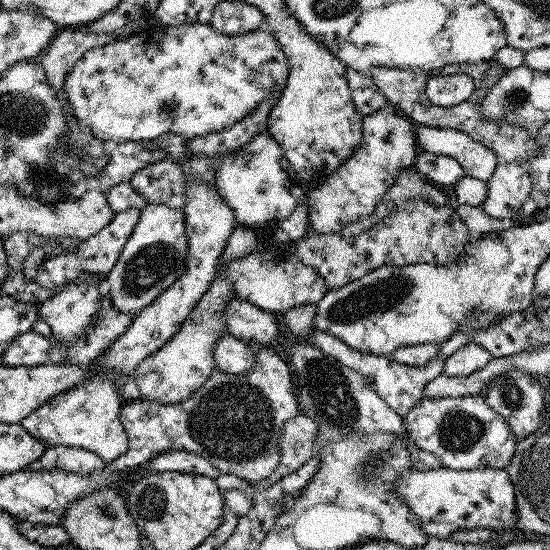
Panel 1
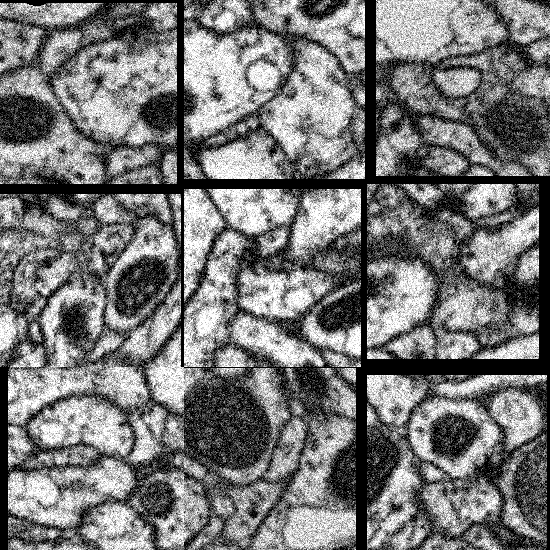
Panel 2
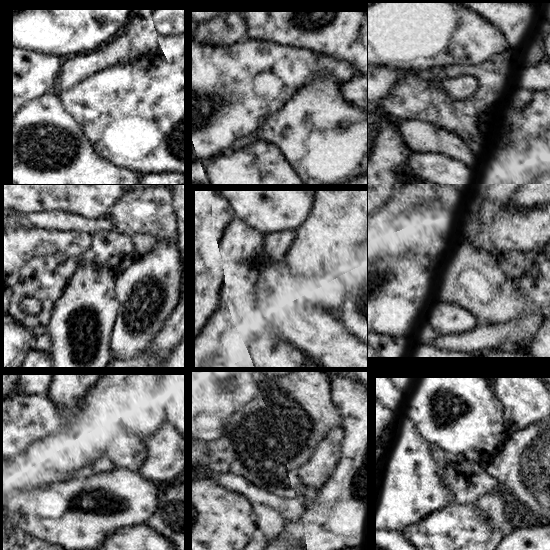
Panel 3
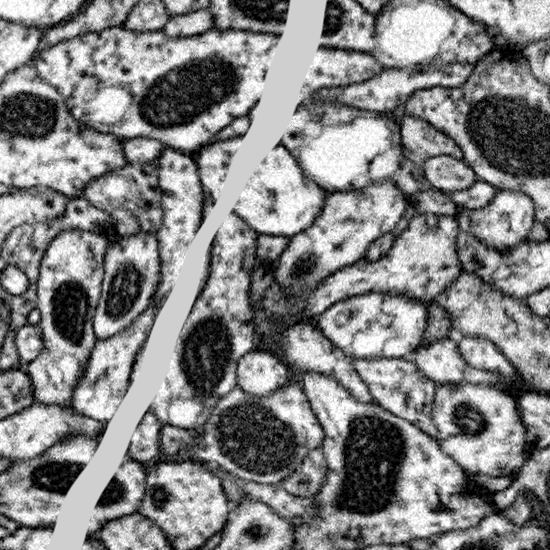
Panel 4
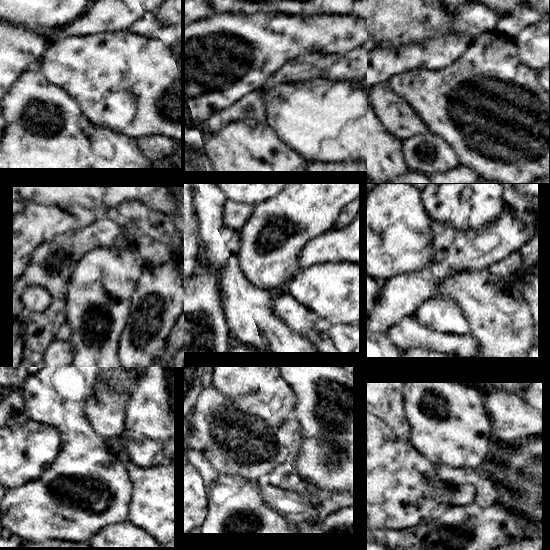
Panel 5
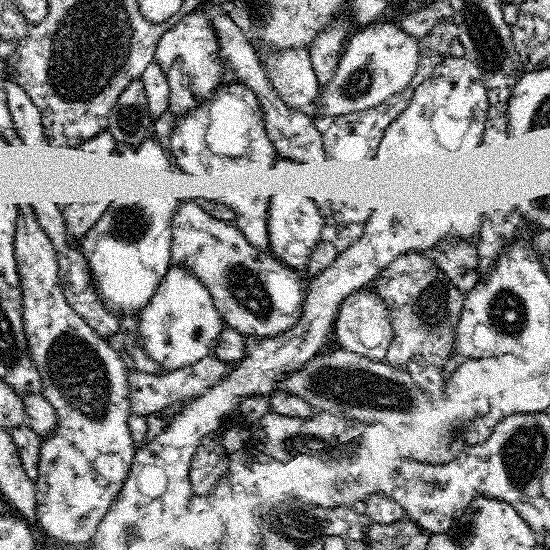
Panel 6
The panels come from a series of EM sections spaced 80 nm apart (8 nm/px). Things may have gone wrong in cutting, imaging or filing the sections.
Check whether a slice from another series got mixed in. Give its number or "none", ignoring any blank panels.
none

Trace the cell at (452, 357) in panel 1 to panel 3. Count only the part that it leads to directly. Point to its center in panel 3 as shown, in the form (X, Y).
(446, 319)

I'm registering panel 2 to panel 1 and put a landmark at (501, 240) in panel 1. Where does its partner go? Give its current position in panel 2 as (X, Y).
(490, 232)

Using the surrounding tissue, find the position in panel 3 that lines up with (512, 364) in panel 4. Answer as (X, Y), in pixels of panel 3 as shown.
(480, 324)

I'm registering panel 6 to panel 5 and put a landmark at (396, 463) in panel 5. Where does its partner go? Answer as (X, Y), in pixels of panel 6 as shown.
(424, 108)

